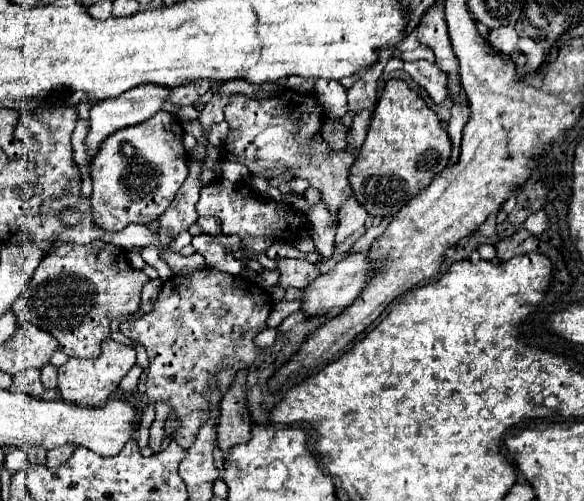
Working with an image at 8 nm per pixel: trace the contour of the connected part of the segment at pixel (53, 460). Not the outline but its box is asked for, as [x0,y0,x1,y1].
[46,444,74,468]

